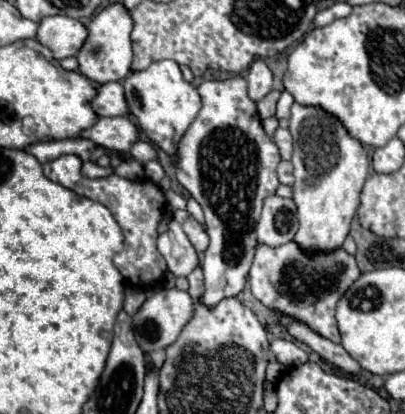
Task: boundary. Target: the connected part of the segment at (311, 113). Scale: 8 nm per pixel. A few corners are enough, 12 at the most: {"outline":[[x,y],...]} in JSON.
{"outline":[[292,105],[306,251],[338,249],[368,155],[342,121]]}

